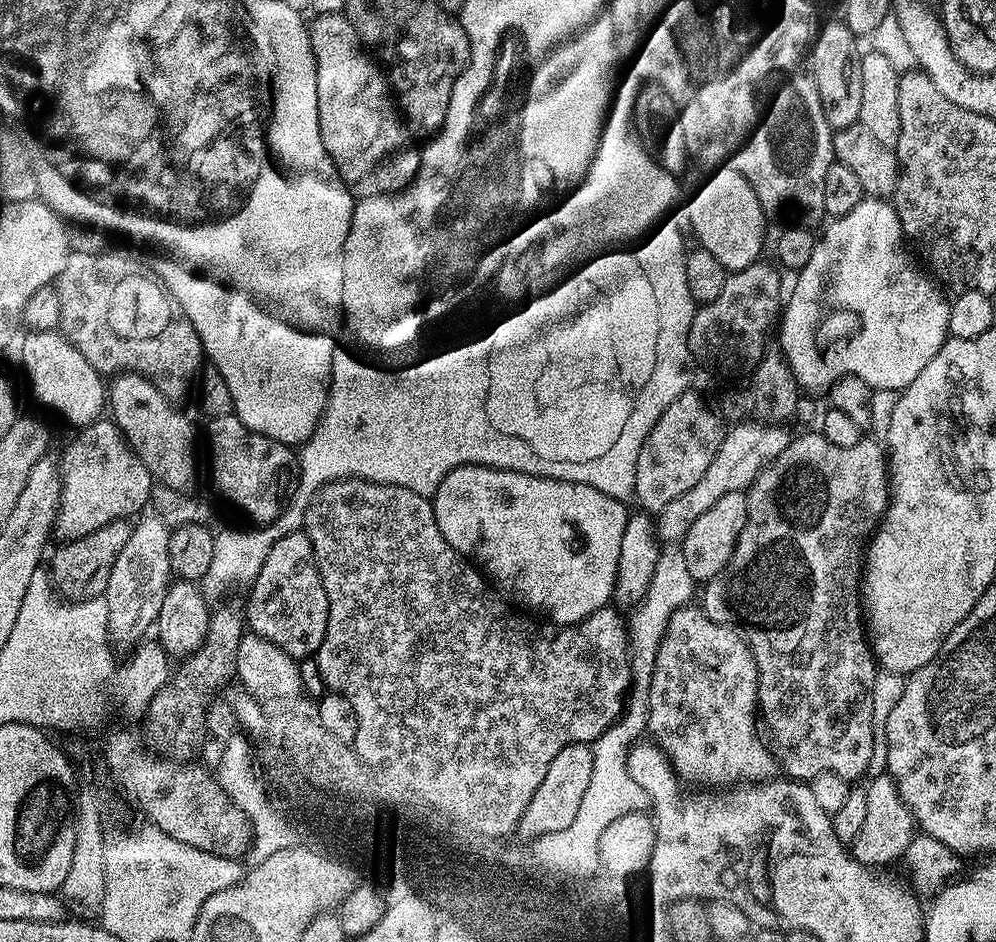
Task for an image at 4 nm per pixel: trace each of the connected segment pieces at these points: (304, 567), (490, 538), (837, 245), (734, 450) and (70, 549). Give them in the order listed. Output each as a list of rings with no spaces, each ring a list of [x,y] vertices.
[[[290,532],[270,546],[250,591],[246,624],[255,635],[274,642],[293,658],[311,657],[320,649],[326,634],[328,599],[307,532]]]
[[[464,464],[460,468],[450,470],[450,474],[446,474],[446,478],[442,478],[438,490],[430,499],[434,518],[438,522],[438,530],[442,530],[446,542],[450,542],[450,546],[454,546],[454,550],[458,550],[473,564],[479,566],[483,575],[493,585],[503,589],[513,601],[521,600],[525,604],[525,606],[523,605],[525,609],[537,608],[538,611],[545,612],[548,615],[545,617],[550,618],[553,624],[576,624],[577,621],[584,620],[585,617],[594,614],[594,610],[605,607],[611,601],[618,568],[618,550],[622,550],[622,534],[626,530],[626,522],[630,515],[629,509],[624,509],[627,508],[625,501],[610,498],[594,486],[555,480],[545,476],[531,476],[529,472],[515,472],[509,468],[488,468],[485,464]]]
[[[866,198],[862,202],[858,202],[858,206],[854,206],[854,210],[850,210],[850,214],[835,217],[831,222],[825,223],[823,228],[824,233],[822,231],[819,233],[814,246],[814,254],[810,254],[810,260],[806,262],[806,266],[802,266],[795,273],[796,285],[793,286],[792,293],[789,296],[787,293],[786,299],[783,301],[782,315],[778,320],[778,332],[780,328],[779,355],[784,357],[788,369],[792,372],[793,379],[804,390],[807,388],[812,392],[818,391],[819,388],[827,390],[832,387],[833,382],[840,380],[843,376],[862,378],[862,382],[866,382],[873,390],[880,388],[890,391],[903,390],[906,386],[910,386],[910,382],[918,376],[922,366],[926,366],[926,362],[930,362],[930,358],[934,358],[934,354],[943,346],[945,340],[949,339],[949,297],[944,297],[943,294],[945,295],[945,293],[923,271],[920,273],[916,269],[917,261],[913,259],[906,247],[904,231],[897,220],[896,210],[887,199]]]
[[[759,422],[747,423],[736,424],[729,432],[727,429],[721,435],[720,446],[716,449],[708,469],[702,474],[700,480],[697,481],[693,488],[686,490],[676,500],[674,506],[669,507],[663,513],[664,536],[668,539],[668,542],[679,541],[684,535],[686,522],[698,518],[698,514],[704,508],[708,508],[714,502],[718,502],[718,498],[722,498],[722,494],[751,488],[752,483],[756,481],[758,473],[770,461],[778,458],[778,454],[782,454],[782,450],[788,445],[790,433],[787,432],[787,427]]]
[[[127,519],[115,520],[82,538],[61,543],[61,548],[52,556],[50,567],[55,587],[61,593],[64,591],[68,598],[103,596],[110,582],[110,570],[114,570],[114,561],[118,559],[122,546],[126,546],[132,530],[133,525]]]

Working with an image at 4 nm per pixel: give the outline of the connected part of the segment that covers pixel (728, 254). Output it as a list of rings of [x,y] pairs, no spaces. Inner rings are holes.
[[[720,166],[709,172],[712,173],[701,182],[700,189],[688,200],[688,224],[696,235],[695,243],[699,247],[710,250],[710,254],[714,254],[714,258],[718,258],[718,262],[722,262],[726,270],[736,272],[761,259],[760,251],[764,248],[766,217],[758,202],[758,194],[754,194],[750,182],[746,182],[746,178],[742,178],[742,174],[738,174],[736,168]]]

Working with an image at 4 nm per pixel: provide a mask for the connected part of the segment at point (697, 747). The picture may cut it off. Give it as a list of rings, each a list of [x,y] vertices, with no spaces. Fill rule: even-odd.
[[[683,606],[674,610],[658,646],[658,658],[654,662],[654,682],[650,682],[647,735],[664,752],[672,772],[685,785],[701,784],[704,787],[701,789],[704,790],[720,790],[725,786],[763,785],[776,776],[774,774],[776,766],[778,770],[778,760],[773,749],[764,745],[764,740],[756,729],[760,675],[754,654],[747,639],[733,625],[719,624],[708,617],[703,607],[692,607]]]

